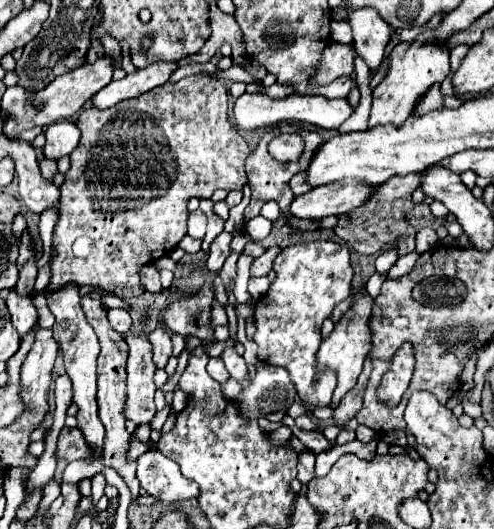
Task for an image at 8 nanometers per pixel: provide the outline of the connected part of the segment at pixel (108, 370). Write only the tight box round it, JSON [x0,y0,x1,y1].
[81,297,139,499]

